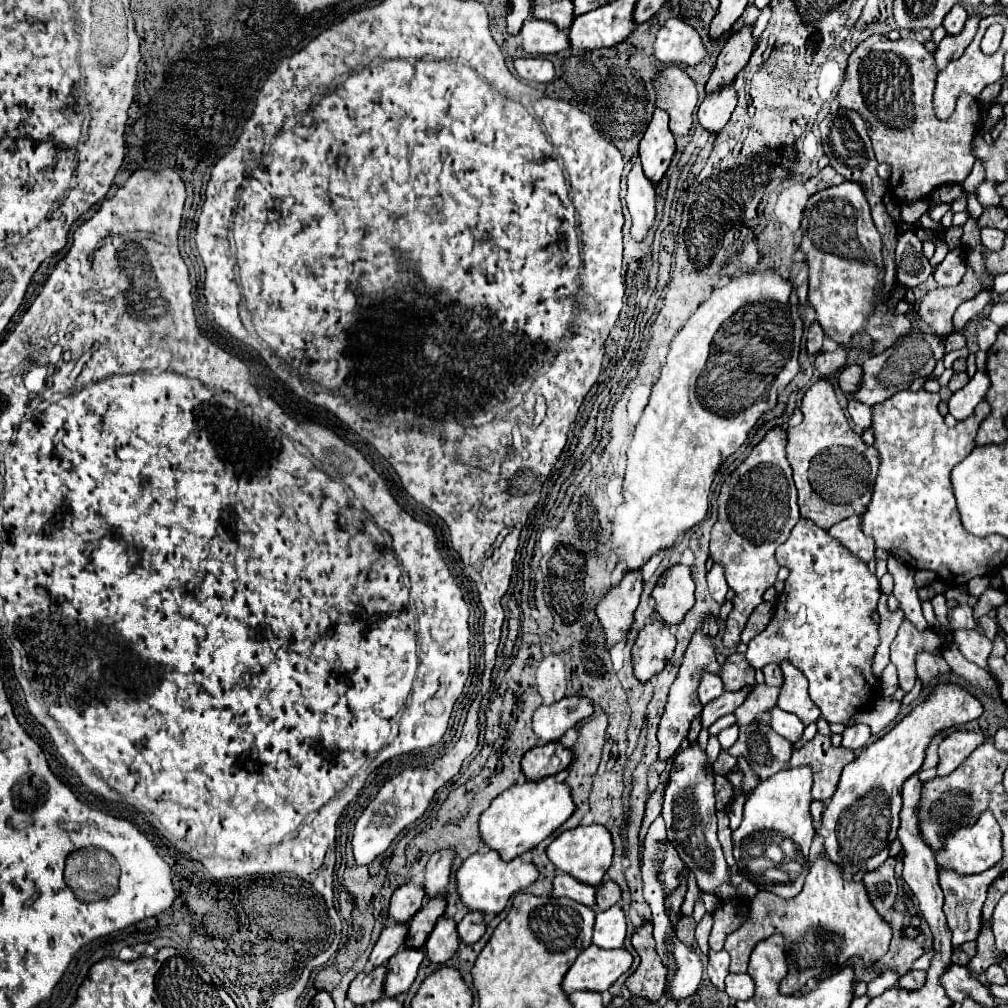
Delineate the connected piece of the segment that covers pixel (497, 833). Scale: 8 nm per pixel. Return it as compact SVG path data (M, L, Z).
M547 777L535 783L525 781L523 785L513 785L511 789L495 797L495 801L481 813L479 833L489 849L497 851L503 861L511 861L515 857L521 857L525 851L537 847L543 839L547 839L557 827L561 827L571 817L573 811L575 803L565 783L557 783L555 777Z

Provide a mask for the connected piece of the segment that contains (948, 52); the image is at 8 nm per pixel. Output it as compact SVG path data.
M971 17L971 19L967 19L965 29L959 35L955 35L955 37L945 35L945 39L937 45L937 49L933 53L937 71L945 69L953 59L961 57L961 53L967 49L967 45L973 41L973 37L977 33L977 23L979 23L979 17Z

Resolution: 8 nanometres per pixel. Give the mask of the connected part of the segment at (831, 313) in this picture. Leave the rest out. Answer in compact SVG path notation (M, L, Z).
M847 181L809 197L801 251L807 255L805 263L809 267L809 303L817 311L819 325L835 343L849 345L851 335L865 327L875 343L873 353L881 353L911 329L911 321L905 315L895 317L893 311L889 315L885 305L879 267L869 259L869 255L881 255L881 237L859 183Z

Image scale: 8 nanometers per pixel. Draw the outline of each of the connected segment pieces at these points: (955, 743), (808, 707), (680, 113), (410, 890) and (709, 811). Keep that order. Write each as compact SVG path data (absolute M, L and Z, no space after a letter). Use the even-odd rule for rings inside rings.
M955 731L949 737L945 737L939 745L937 775L945 777L953 773L971 755L971 751L979 747L983 741L985 741L985 735L975 731Z
M781 661L779 667L783 671L783 685L779 691L777 707L781 707L787 713L795 713L805 725L817 721L821 713L807 693L805 675L797 667L793 667L789 661Z
M665 67L655 77L655 91L657 91L657 107L665 109L671 117L669 129L675 137L687 135L693 123L693 109L697 107L697 85L695 81L681 69L681 67Z
M411 883L401 885L393 897L391 897L391 905L389 905L389 917L395 923L407 923L423 905L423 887L415 887Z
M691 745L673 759L661 815L667 825L667 837L675 845L687 869L695 873L701 891L717 895L721 885L731 885L731 867L727 865L721 843L717 839L713 771L705 769L705 753L699 749L699 745Z

